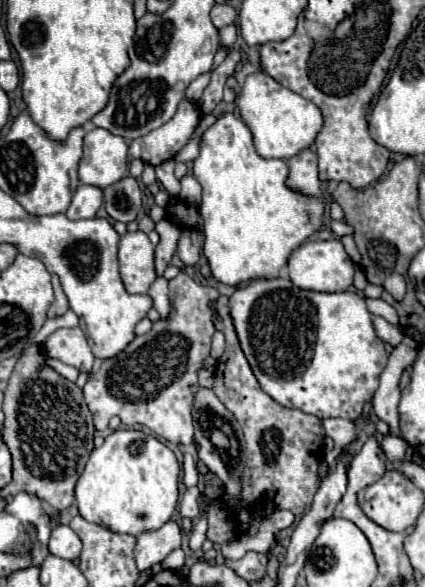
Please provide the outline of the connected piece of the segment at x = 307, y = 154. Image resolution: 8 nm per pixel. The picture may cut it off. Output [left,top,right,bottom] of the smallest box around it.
[286,149,324,197]

